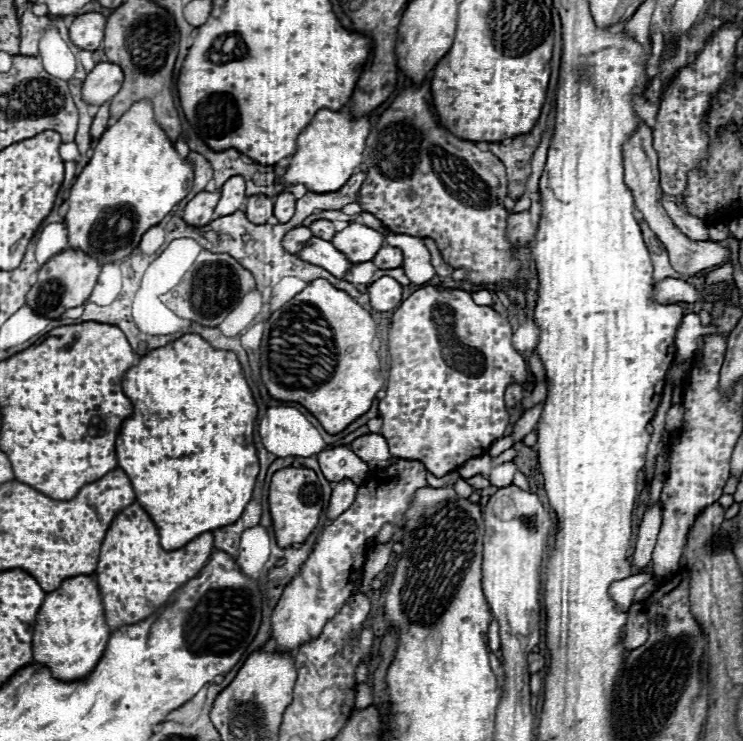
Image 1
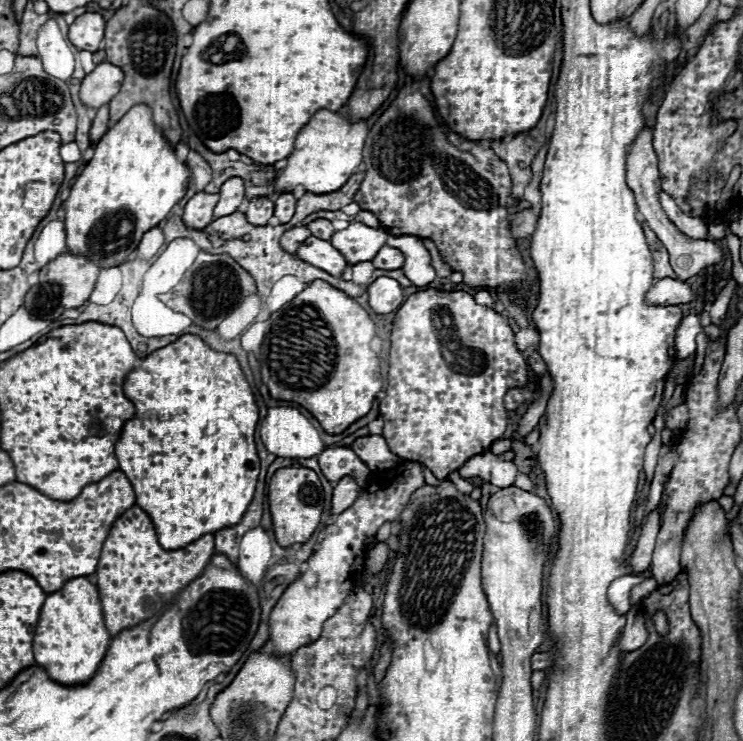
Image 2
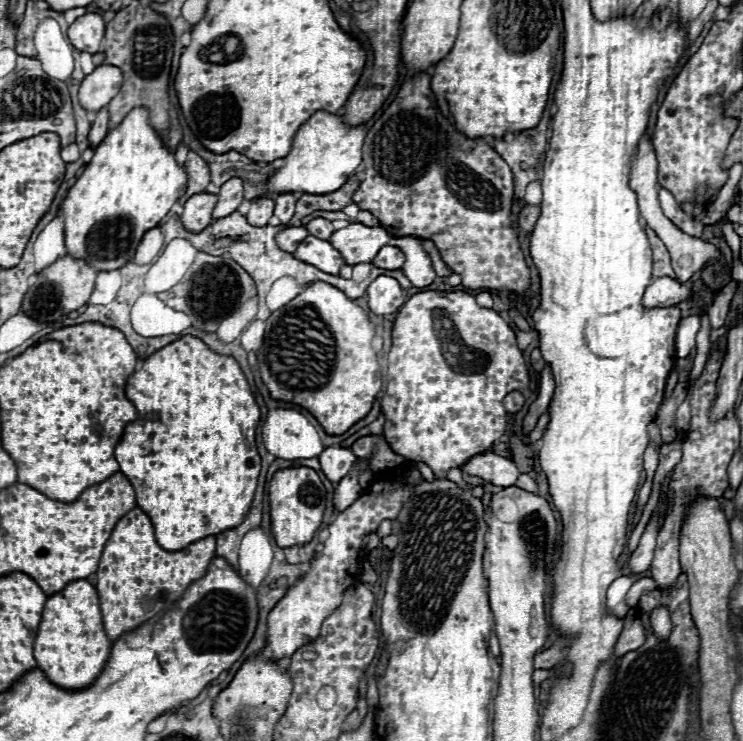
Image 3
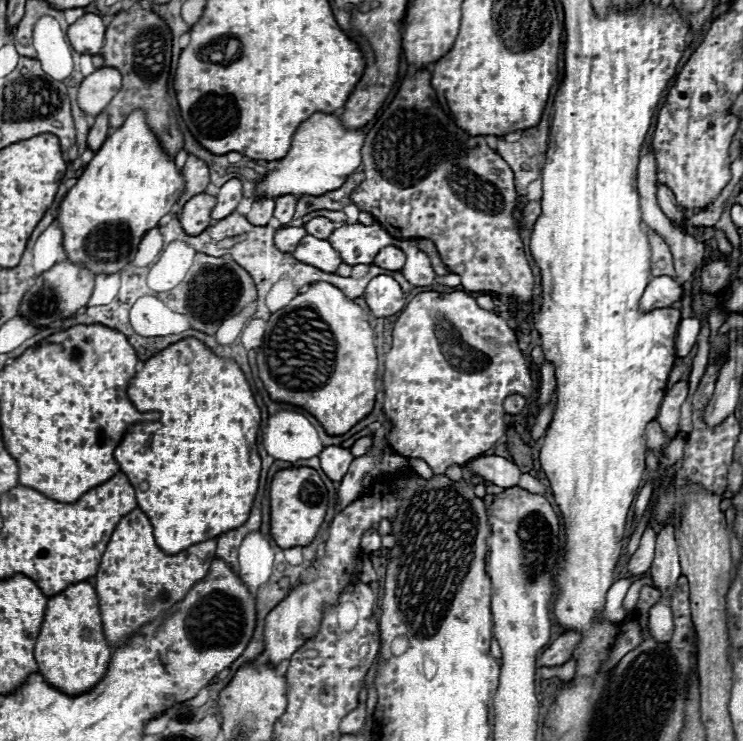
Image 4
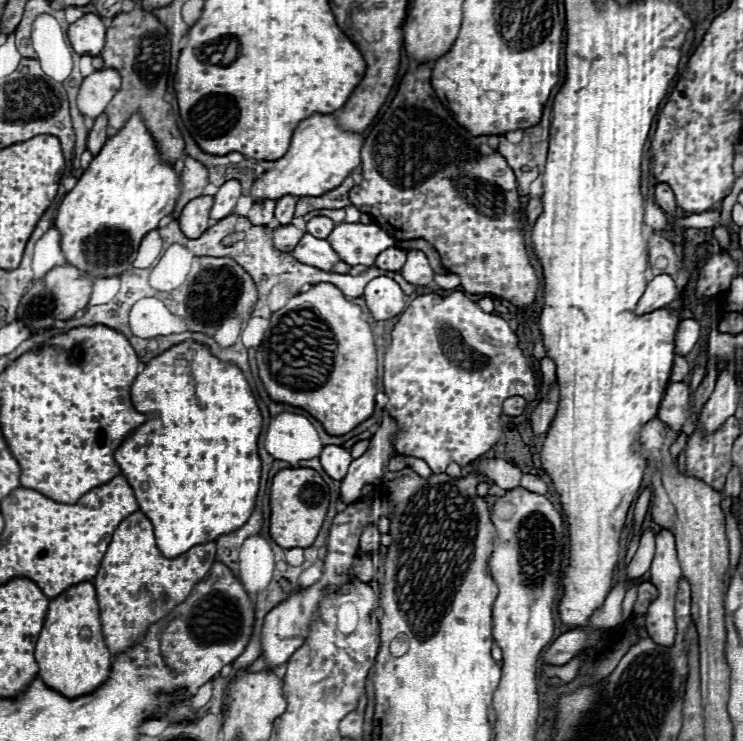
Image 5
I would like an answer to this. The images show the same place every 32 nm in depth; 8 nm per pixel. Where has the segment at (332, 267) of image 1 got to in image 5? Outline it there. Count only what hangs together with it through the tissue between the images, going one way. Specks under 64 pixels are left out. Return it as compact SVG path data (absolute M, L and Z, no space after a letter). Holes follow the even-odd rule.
M310 234L302 236L300 244L292 250L292 256L306 266L314 266L314 268L320 268L326 272L330 272L334 268L334 264L340 262L338 254L332 250L332 246L326 240L318 240Z

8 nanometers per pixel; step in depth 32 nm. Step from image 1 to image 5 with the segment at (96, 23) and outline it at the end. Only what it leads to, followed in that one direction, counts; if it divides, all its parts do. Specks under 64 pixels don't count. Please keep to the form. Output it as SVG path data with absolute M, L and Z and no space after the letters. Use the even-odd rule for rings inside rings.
M86 14L68 28L70 44L80 56L98 56L104 48L104 34L106 28L96 14Z

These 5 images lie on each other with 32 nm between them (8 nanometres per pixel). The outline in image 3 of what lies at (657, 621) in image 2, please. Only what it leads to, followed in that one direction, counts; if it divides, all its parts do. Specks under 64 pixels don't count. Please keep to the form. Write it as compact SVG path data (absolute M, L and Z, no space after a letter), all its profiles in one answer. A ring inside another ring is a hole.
M658 606L652 610L650 626L658 640L668 640L670 632L672 632L672 620L670 620L670 612L666 606Z

